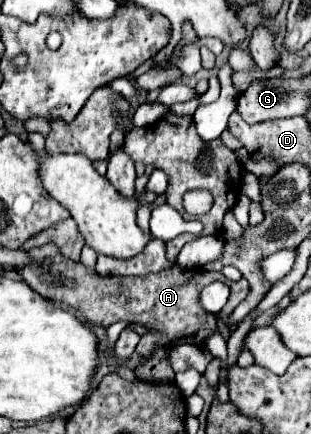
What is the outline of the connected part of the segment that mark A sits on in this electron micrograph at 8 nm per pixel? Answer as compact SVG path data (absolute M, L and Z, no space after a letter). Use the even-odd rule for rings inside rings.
M39 246L31 248L29 256L33 260L51 260L51 266L47 270L41 270L39 266L23 266L17 268L17 272L23 276L23 280L43 298L65 304L73 308L81 318L95 326L111 326L115 322L139 322L147 328L147 332L141 336L139 344L139 356L149 358L153 350L161 346L177 346L177 344L207 344L207 340L219 332L219 320L223 324L229 324L231 312L237 304L241 304L249 296L249 282L241 278L239 282L231 282L223 276L223 272L205 272L205 270L183 270L181 266L173 266L167 270L161 270L157 274L147 276L109 276L103 278L95 274L93 270L87 270L83 264L67 262L67 258L59 258L59 250L55 246ZM221 280L231 288L231 296L225 304L225 308L219 314L207 314L201 310L197 296L199 290L209 284Z

